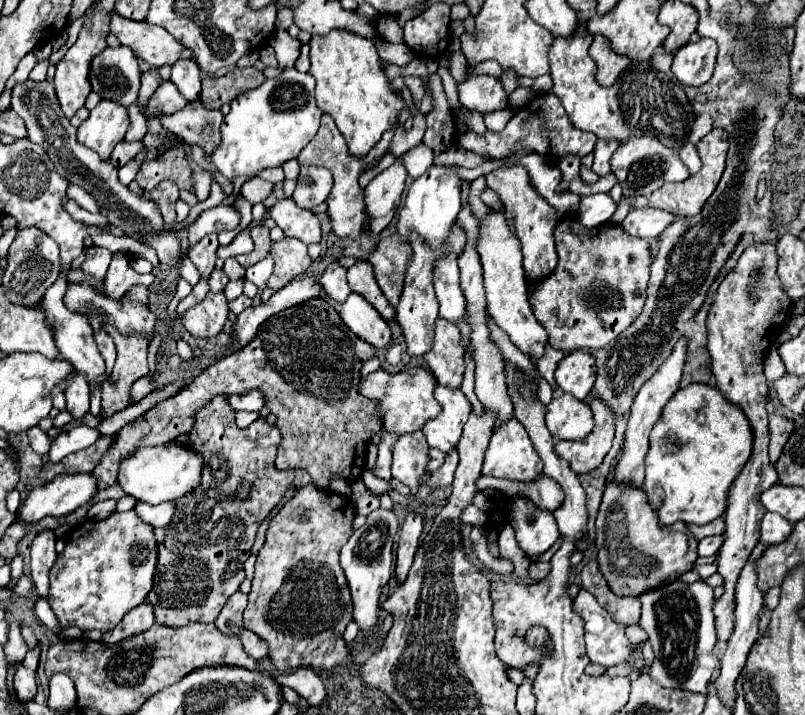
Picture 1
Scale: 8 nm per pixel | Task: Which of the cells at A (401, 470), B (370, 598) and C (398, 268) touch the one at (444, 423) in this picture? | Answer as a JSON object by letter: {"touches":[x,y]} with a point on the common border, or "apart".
{"A":{"touches":[426,439]},"B":"apart","C":"apart"}

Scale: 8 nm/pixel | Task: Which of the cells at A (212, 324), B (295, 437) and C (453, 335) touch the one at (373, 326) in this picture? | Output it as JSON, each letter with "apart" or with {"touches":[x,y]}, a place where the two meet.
{"A":"apart","B":{"touches":[351,330]},"C":"apart"}

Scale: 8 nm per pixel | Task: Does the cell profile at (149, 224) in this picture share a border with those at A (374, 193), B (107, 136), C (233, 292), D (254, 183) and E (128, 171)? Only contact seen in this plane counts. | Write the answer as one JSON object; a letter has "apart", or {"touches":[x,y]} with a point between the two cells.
{"A":"apart","B":{"touches":[90,147]},"C":"apart","D":"apart","E":{"touches":[119,179]}}

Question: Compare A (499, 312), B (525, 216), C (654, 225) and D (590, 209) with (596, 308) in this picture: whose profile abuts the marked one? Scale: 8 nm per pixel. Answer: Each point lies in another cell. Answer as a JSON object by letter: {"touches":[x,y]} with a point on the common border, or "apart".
{"A":{"touches":[534,315]},"B":{"touches":[556,254]},"C":{"touches":[634,235]},"D":{"touches":[588,227]}}

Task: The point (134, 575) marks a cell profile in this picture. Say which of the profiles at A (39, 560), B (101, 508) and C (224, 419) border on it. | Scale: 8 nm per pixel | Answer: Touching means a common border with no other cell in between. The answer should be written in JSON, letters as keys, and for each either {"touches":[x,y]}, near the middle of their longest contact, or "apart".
{"A":{"touches":[48,575]},"B":{"touches":[100,519]},"C":{"touches":[156,563]}}

